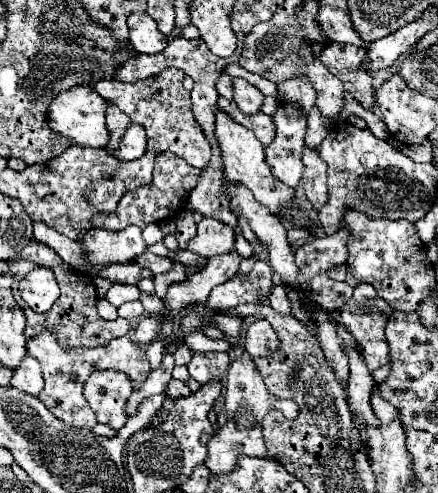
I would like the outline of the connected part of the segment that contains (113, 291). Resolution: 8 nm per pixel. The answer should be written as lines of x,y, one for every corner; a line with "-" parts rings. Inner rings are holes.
119,284
119,286
111,286
111,288
107,290
105,298
107,298
115,308
119,308
119,306
121,306
121,304
125,304
125,302
139,300
139,290
137,290
137,286

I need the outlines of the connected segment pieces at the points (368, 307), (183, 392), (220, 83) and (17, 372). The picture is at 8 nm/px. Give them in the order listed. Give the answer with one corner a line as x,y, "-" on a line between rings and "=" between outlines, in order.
359,284
353,290
351,300
347,304
343,304
343,308
341,308
341,322
355,336
355,340
357,340
357,344
361,348
363,360
365,360
365,364
367,364
367,368
371,372
377,370
379,366
389,364
387,342
385,342
385,336
383,336
383,328
387,324
387,316
389,314
391,314
389,304
377,296
377,292
375,292
375,288
371,284
=
171,380
169,382
169,386
167,386
167,396
169,398
183,398
183,396
189,396
191,392
189,392
189,388
183,384
183,382
179,382
179,380
=
227,74
219,76
219,80
217,80
217,94
227,98
227,100
231,100
231,76
227,76
=
25,356
23,362
13,370
11,386
19,388
27,394
37,396
43,390
43,378
41,378
41,366
33,356

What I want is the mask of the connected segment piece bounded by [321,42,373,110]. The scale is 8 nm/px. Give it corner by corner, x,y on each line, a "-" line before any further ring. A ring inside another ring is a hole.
329,42
321,52
325,68
333,76
339,76
345,90
351,92
363,108
373,110
373,78
369,72
363,72
361,68
363,56
367,56
365,48
337,42

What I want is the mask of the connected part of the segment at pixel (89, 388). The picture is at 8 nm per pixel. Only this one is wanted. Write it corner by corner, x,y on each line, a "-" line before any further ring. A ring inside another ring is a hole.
111,370
93,372
83,390
89,406
97,414
97,422
107,424
113,430
123,428
127,422
125,404
131,392
131,380
127,380
121,372

